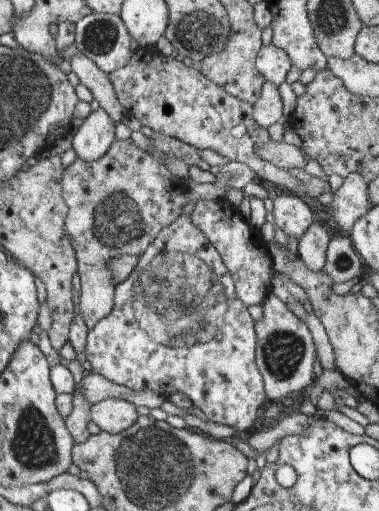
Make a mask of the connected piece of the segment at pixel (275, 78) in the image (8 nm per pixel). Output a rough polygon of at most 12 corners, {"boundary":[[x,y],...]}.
{"boundary":[[274,44],[259,52],[258,67],[266,83],[280,87],[292,61]]}

